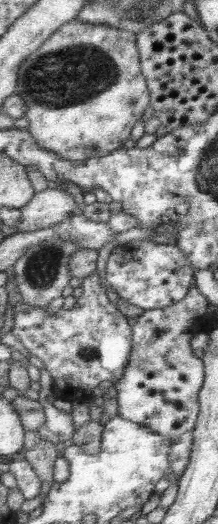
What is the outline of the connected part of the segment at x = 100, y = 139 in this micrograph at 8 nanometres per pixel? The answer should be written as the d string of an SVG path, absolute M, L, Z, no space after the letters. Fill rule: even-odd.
M74 18L62 26L42 48L31 54L22 65L18 94L30 105L27 118L32 124L29 130L40 146L74 163L106 156L123 147L150 103L136 37L137 34L128 30Z

